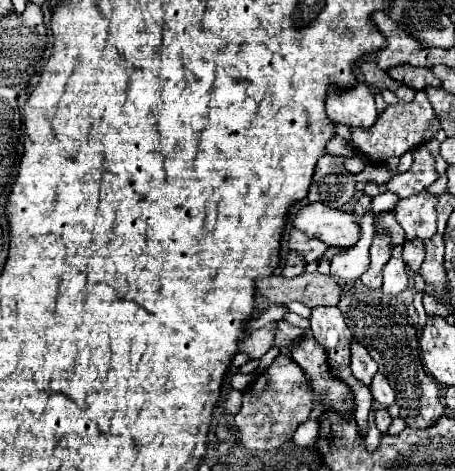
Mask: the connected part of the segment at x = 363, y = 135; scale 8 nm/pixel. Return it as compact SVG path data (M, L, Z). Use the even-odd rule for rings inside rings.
M417 92L413 102L409 102L409 104L399 100L395 106L387 106L385 112L379 114L377 122L373 126L369 126L367 130L365 128L351 128L351 144L371 164L385 164L389 158L401 156L403 152L433 140L437 130L439 130L439 122L437 122L431 102L427 100L425 92Z

